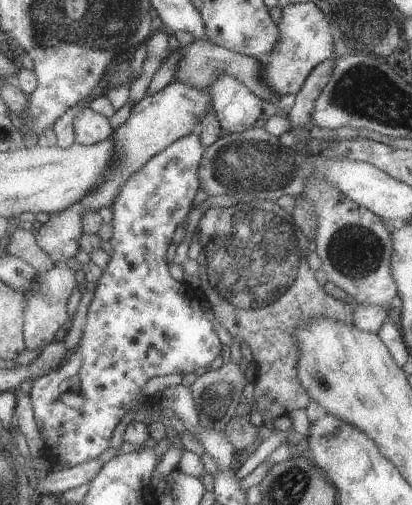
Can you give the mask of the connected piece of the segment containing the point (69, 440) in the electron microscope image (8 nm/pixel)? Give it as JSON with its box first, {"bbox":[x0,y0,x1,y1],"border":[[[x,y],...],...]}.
{"bbox":[31,131,222,467],"border":[[[198,131],[177,140],[173,145],[166,148],[166,150],[158,153],[156,157],[151,158],[150,162],[148,162],[142,170],[134,174],[125,184],[118,195],[117,201],[112,206],[115,212],[115,219],[112,224],[114,227],[114,236],[110,242],[114,254],[107,268],[102,272],[98,280],[98,285],[95,287],[94,298],[88,307],[87,320],[83,328],[82,336],[77,345],[70,350],[69,356],[62,366],[59,366],[55,371],[50,371],[47,375],[32,382],[31,397],[33,398],[35,417],[38,426],[41,428],[45,442],[48,444],[46,446],[45,458],[48,459],[51,464],[61,462],[68,463],[73,467],[74,465],[81,465],[82,463],[87,463],[92,459],[98,458],[100,454],[104,454],[104,452],[110,448],[114,430],[118,428],[118,424],[120,424],[122,416],[128,412],[128,408],[134,406],[136,402],[139,402],[137,405],[138,410],[142,405],[153,402],[152,399],[142,399],[142,388],[144,388],[144,384],[146,384],[150,378],[154,378],[154,376],[164,376],[165,374],[184,375],[189,372],[193,373],[194,370],[198,370],[198,368],[209,367],[210,364],[222,354],[222,342],[220,342],[220,338],[218,338],[216,326],[214,326],[214,322],[210,320],[209,313],[204,313],[204,310],[200,308],[199,294],[184,280],[181,282],[174,280],[174,276],[170,274],[170,268],[168,268],[168,248],[170,248],[170,243],[172,242],[172,238],[174,238],[174,232],[176,232],[176,228],[180,226],[180,223],[186,220],[188,212],[192,210],[194,198],[196,198],[198,190],[201,189],[199,170],[201,168],[204,153],[205,148],[202,146],[202,142],[200,142]]]}

